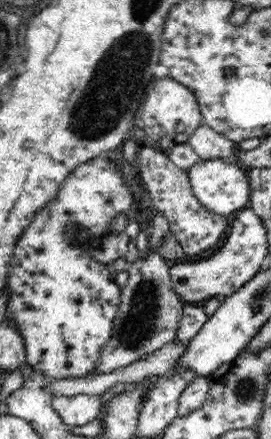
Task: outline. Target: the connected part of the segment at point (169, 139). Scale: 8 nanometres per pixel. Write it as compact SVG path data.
M169 77L154 81L135 115L134 125L144 130L144 142L164 152L179 143L188 142L190 136L203 124L195 95L188 87Z

